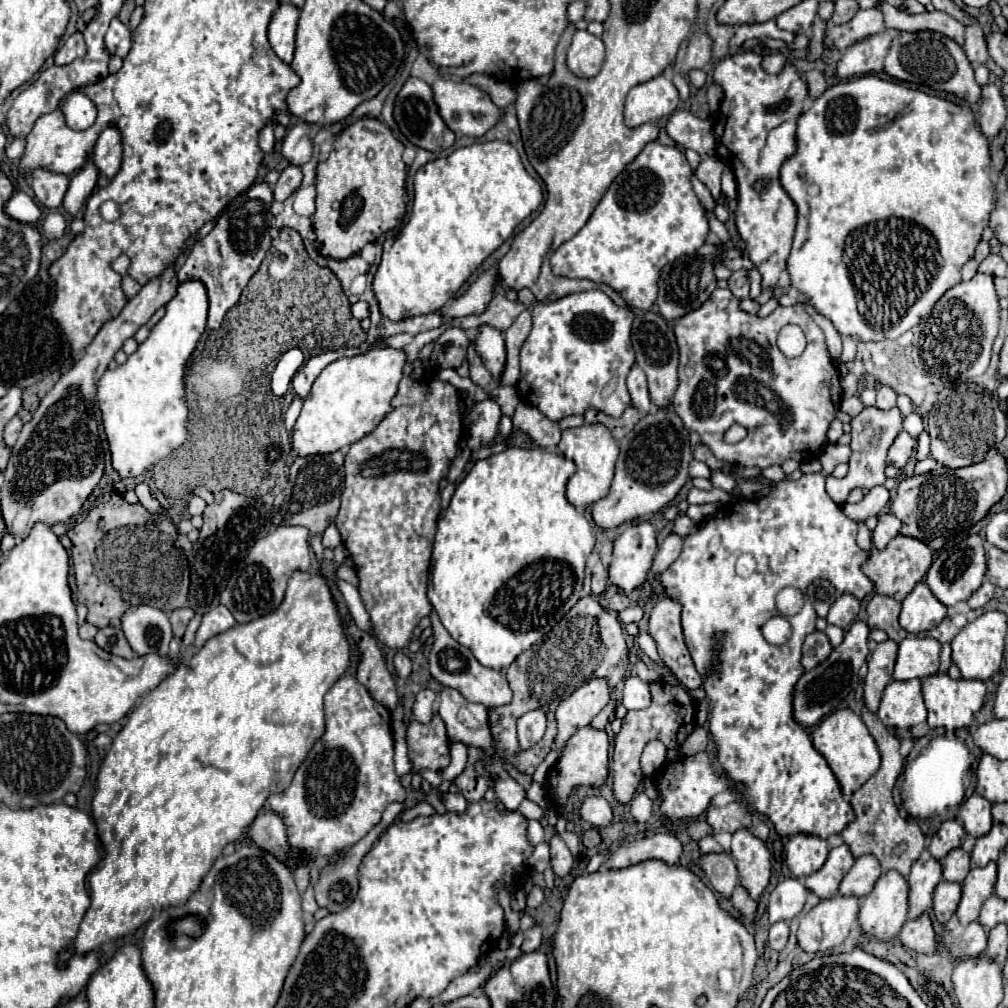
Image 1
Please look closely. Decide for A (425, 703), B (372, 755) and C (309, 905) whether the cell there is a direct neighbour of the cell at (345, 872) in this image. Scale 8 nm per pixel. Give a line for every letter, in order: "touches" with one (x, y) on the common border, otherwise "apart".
A: apart
B: touches (379, 820)
C: touches (314, 895)

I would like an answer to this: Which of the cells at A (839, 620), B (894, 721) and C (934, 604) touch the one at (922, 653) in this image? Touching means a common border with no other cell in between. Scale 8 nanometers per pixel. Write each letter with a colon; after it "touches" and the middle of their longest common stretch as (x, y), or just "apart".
A: apart
B: touches (906, 679)
C: touches (916, 633)

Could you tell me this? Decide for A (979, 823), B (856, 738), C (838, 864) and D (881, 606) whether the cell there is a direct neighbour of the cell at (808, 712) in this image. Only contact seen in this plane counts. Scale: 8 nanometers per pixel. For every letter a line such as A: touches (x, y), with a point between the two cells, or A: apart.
A: apart
B: touches (822, 719)
C: apart
D: touches (868, 623)

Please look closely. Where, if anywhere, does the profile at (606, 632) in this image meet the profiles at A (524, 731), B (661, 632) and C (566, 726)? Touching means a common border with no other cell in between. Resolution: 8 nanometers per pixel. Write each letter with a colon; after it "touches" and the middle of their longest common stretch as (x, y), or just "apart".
A: touches (544, 731)
B: apart
C: touches (569, 694)

